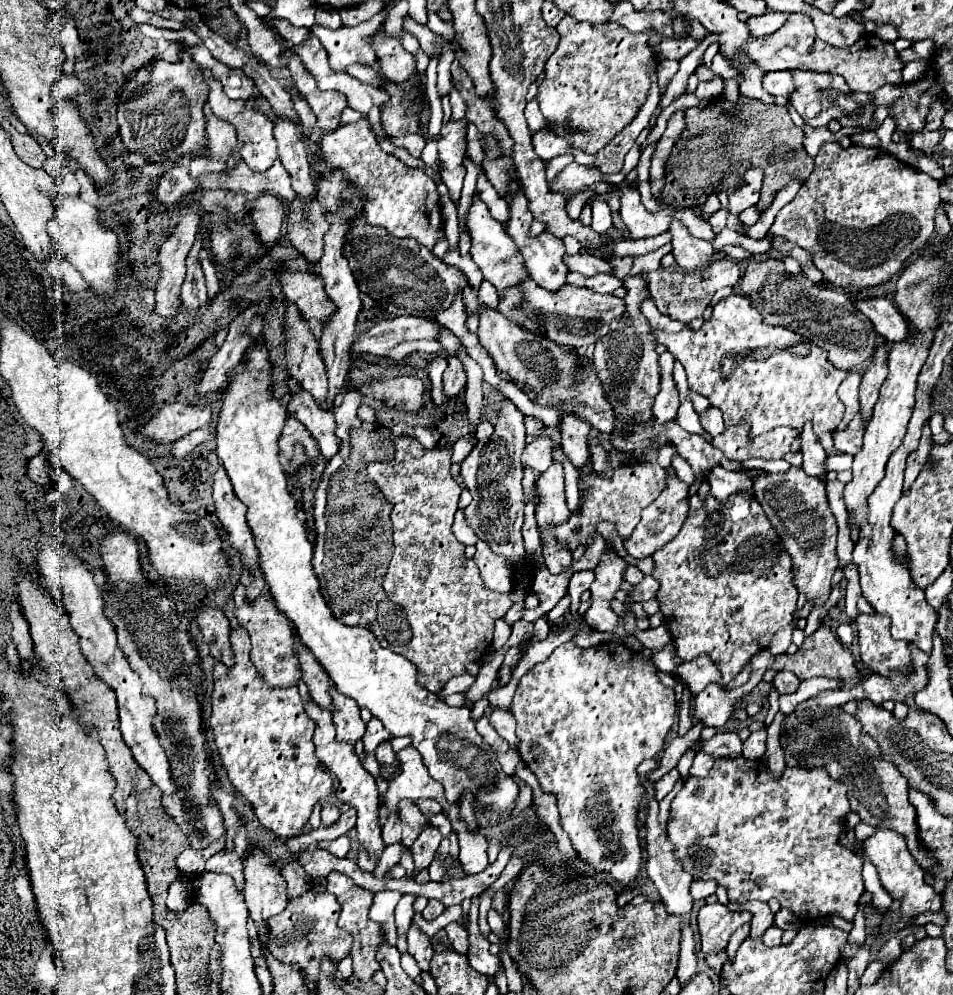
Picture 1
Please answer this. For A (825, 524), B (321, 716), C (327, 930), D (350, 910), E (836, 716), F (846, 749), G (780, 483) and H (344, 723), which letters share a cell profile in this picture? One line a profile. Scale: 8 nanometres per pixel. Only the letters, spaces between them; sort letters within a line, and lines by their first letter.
A G
B
C
D
E F
H

